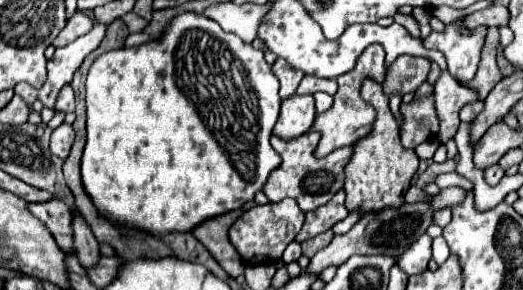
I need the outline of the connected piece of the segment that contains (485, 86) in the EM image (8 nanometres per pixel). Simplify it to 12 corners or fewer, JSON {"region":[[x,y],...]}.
{"region":[[497,28],[485,36],[479,70],[463,86],[485,100],[493,86],[503,78],[495,64],[495,48],[499,44]]}

